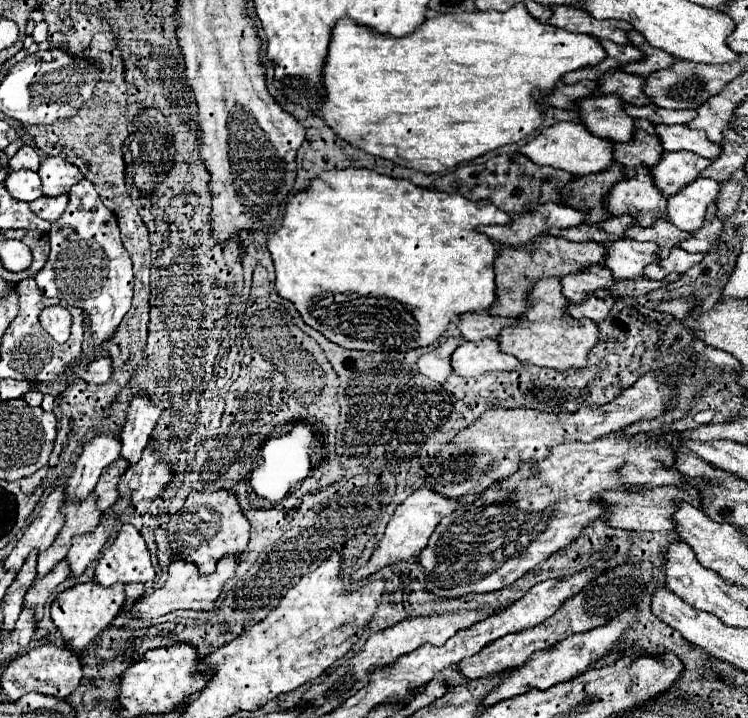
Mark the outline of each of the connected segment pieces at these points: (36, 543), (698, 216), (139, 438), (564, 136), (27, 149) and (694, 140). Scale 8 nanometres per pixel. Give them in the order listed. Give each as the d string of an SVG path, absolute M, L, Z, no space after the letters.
M65 484L57 486L47 496L43 508L35 516L35 520L25 528L17 546L7 556L7 560L5 560L7 570L19 570L31 550L41 552L41 550L45 550L45 546L49 546L49 542L55 540L57 532L61 530L61 526L65 522L65 512L63 512L63 502L61 502L63 490L65 490Z
M697 178L681 192L667 198L667 218L679 230L695 232L701 228L707 206L715 202L719 194L719 182L711 178Z
M145 392L135 394L135 398L129 402L127 410L127 422L121 430L121 456L127 458L131 464L135 464L141 458L141 452L145 450L151 432L159 420L161 408L157 408Z
M557 122L549 128L543 128L533 140L529 140L519 150L519 154L525 154L525 158L535 162L537 166L553 166L573 176L581 176L581 174L593 174L599 170L607 170L613 164L613 142L593 136L591 132L587 132L583 124Z
M21 146L17 154L9 160L11 170L37 170L39 168L39 154L31 146Z
M655 124L657 136L661 140L661 146L665 150L689 150L695 152L703 158L717 158L717 154L721 154L721 146L713 144L707 140L705 130L691 130L683 124L677 126L665 126L665 124Z

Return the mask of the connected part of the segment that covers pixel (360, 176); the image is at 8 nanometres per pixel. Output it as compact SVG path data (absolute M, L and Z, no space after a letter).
M345 168L345 170L331 170L321 174L317 180L309 182L305 190L295 194L285 208L283 224L281 228L267 238L267 248L271 252L273 264L275 264L275 288L277 294L285 300L289 300L295 310L301 314L303 322L311 326L313 330L321 332L331 342L343 346L343 348L357 348L357 350L413 350L421 346L433 344L449 326L453 318L465 312L485 312L495 302L495 274L493 274L493 260L497 256L497 246L485 236L475 230L479 224L509 224L511 216L497 210L497 206L489 202L471 202L463 198L461 194L447 194L437 190L419 188L407 180L395 180L389 176L381 176L377 172L365 170L365 168Z

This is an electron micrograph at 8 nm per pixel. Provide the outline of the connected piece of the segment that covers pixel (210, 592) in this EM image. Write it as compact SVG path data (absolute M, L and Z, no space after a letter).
M225 556L217 564L217 570L213 574L201 576L199 570L197 570L197 566L193 566L189 562L183 562L183 560L173 560L169 564L169 568L167 568L167 574L169 576L167 576L165 584L159 590L153 590L149 594L139 596L129 610L137 618L143 618L143 620L151 620L151 618L157 618L157 616L169 614L169 612L175 612L175 610L213 610L215 608L215 600L221 594L221 588L227 582L227 578L235 572L237 562L239 560L235 556L229 556L229 558Z

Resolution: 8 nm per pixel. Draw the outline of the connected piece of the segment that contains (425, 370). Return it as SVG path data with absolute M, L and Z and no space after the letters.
M445 338L441 340L431 352L423 354L417 360L417 368L423 376L435 380L435 382L445 382L445 378L453 372L451 368L451 354L459 346L459 338Z

